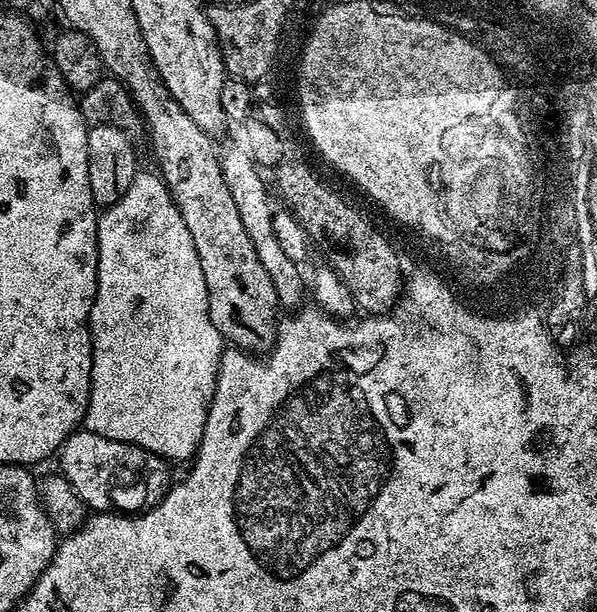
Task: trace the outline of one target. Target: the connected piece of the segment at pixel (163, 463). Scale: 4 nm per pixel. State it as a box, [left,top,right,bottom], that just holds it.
[57,428,173,513]

